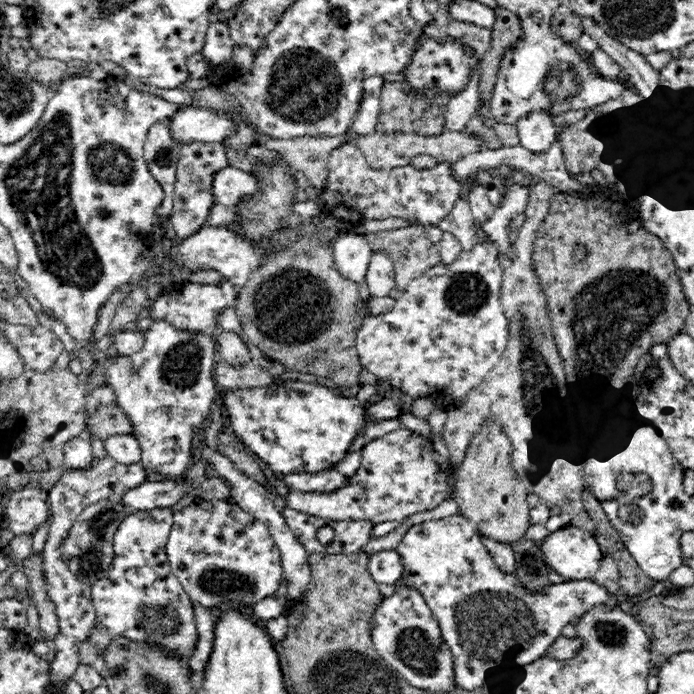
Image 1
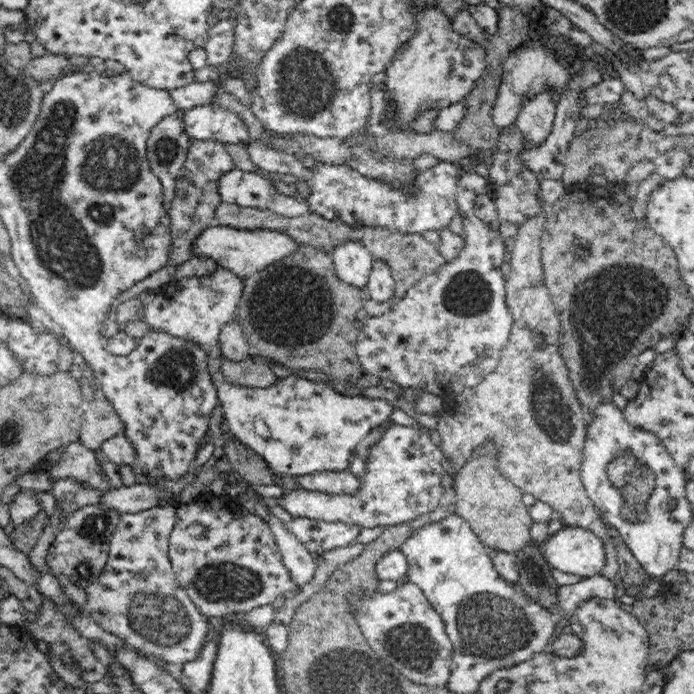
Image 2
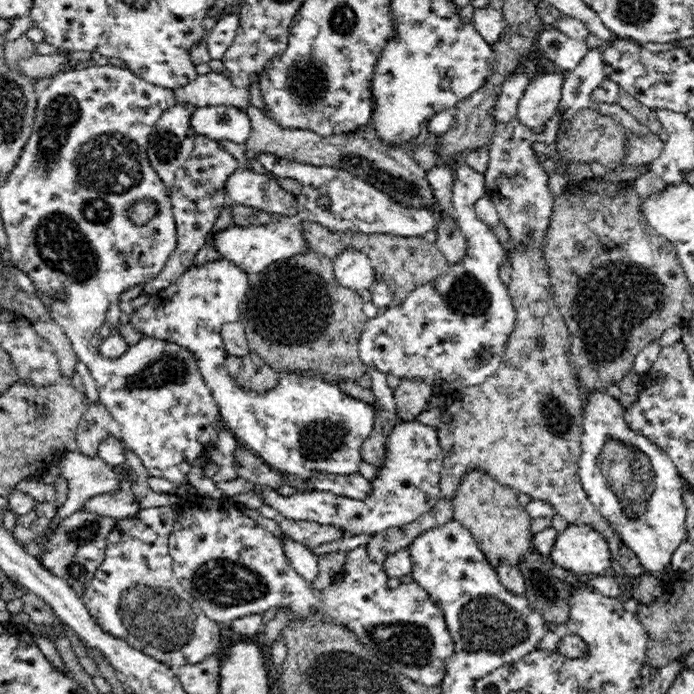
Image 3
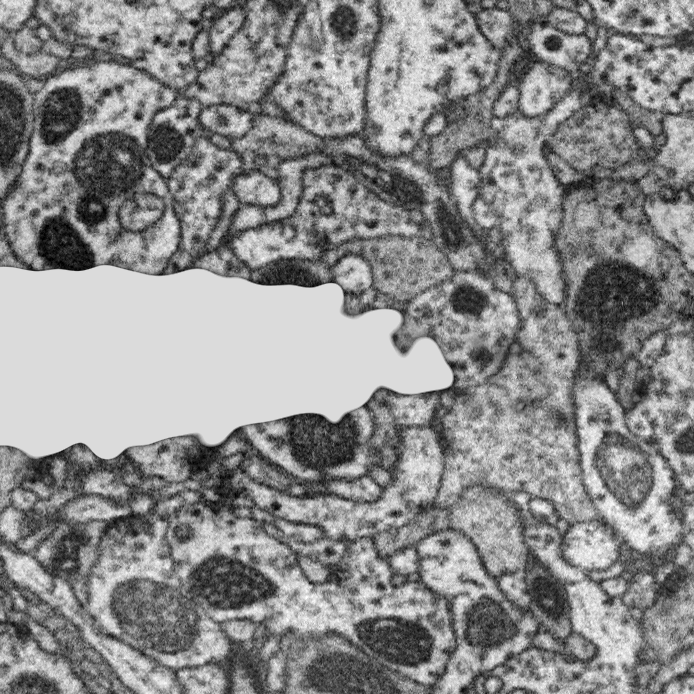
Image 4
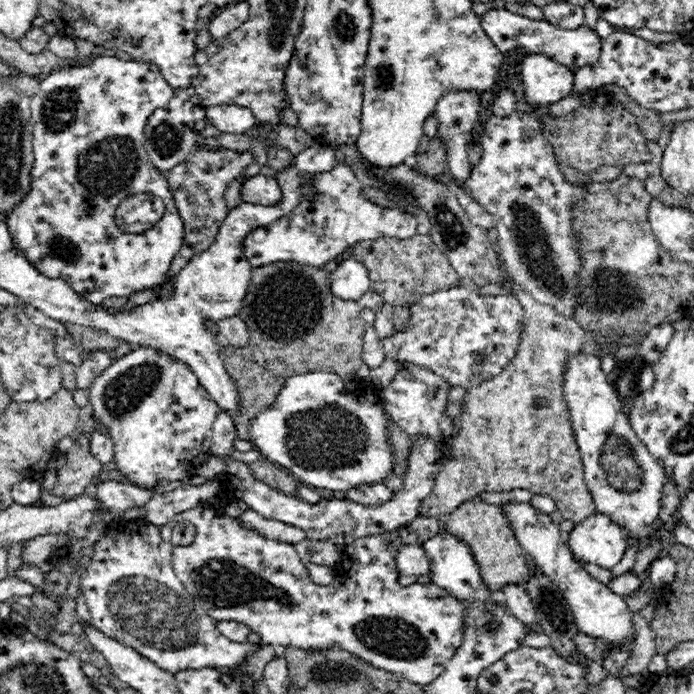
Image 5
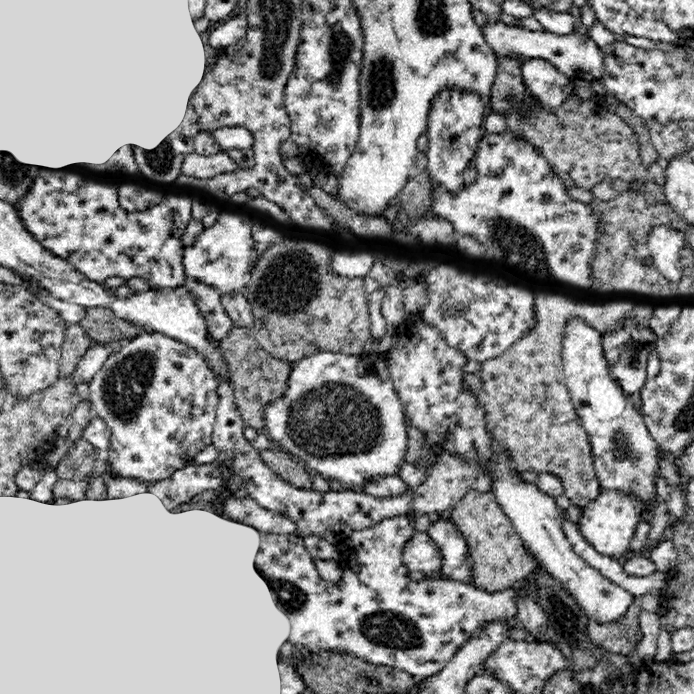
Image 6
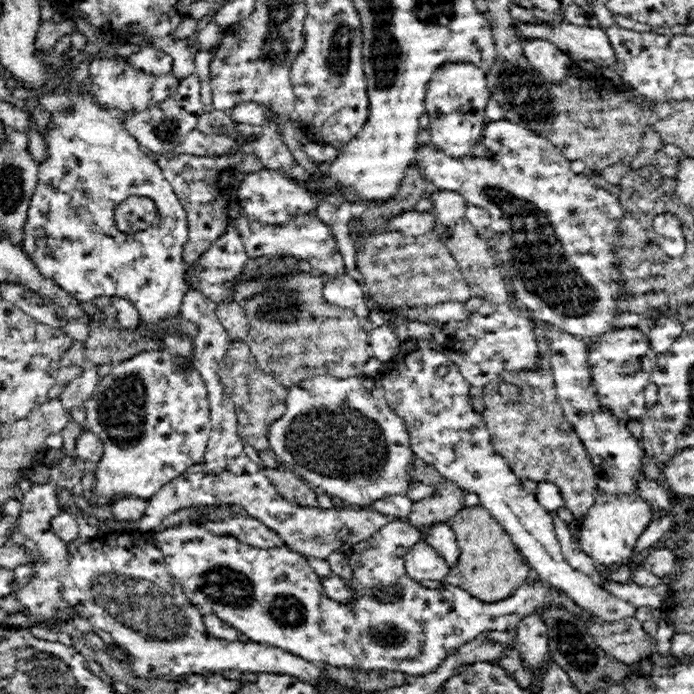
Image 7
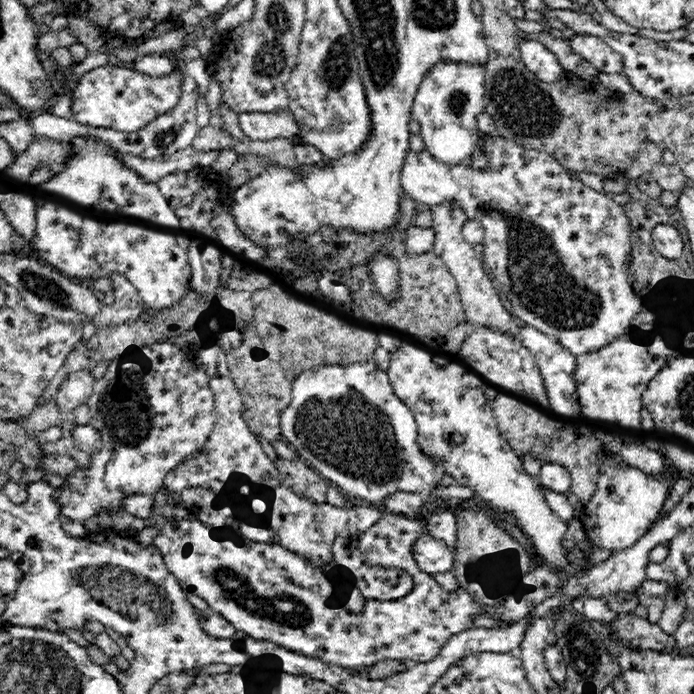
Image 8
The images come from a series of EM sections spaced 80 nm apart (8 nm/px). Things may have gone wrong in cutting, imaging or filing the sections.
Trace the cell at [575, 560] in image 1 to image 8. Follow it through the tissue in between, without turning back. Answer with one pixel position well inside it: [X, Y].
[625, 504]

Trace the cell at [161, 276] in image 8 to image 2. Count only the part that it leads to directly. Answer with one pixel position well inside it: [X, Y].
[86, 217]

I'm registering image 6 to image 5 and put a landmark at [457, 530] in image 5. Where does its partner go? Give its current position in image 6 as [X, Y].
[459, 520]

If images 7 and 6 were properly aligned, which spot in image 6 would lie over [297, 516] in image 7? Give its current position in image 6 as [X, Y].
[300, 504]

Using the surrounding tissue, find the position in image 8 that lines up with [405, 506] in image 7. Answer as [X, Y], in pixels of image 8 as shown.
[408, 498]

